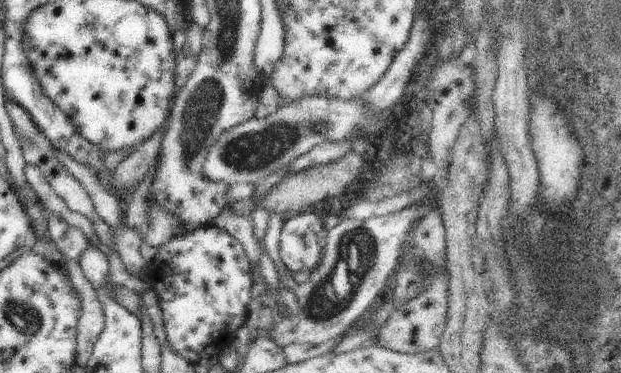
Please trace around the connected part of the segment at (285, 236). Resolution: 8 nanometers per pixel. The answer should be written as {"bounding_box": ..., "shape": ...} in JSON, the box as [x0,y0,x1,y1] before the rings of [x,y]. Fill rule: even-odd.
{"bounding_box":[278,210,327,273],"shape":[[[308,210],[288,217],[278,244],[281,261],[288,271],[313,273],[322,260],[327,236],[322,219]]]}

